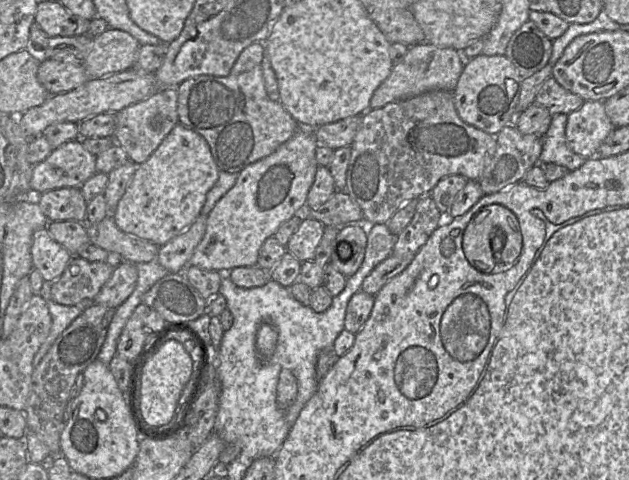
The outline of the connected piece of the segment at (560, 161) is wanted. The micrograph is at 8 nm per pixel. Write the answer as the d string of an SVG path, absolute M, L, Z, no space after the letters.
M563 113L552 117L550 126L543 136L543 147L538 164L554 163L574 171L587 160L573 152L567 144L565 135L567 120L568 115Z

